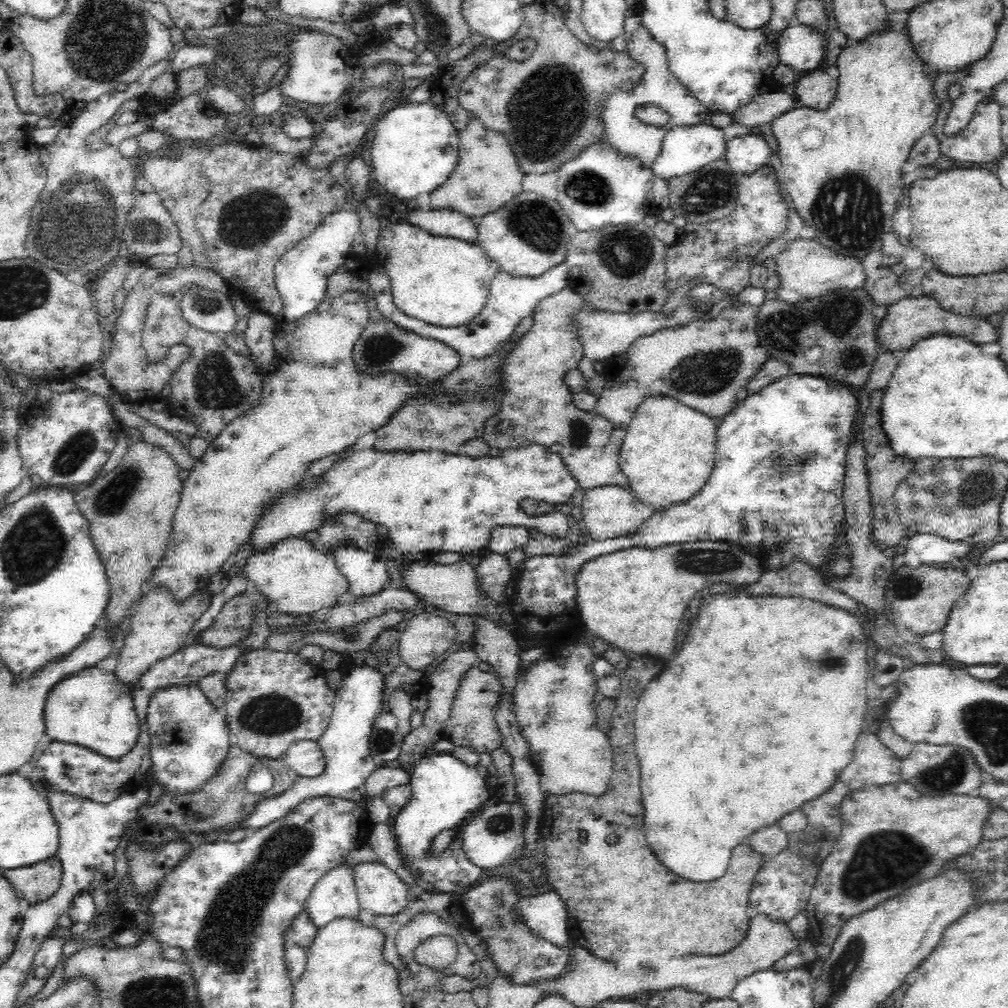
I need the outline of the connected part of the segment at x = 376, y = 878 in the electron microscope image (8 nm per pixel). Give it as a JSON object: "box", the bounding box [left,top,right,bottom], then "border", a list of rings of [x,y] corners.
{"box":[354,861,411,916],"border":[[[382,861],[356,864],[354,871],[362,910],[370,910],[378,916],[396,916],[408,906],[411,898],[408,886]]]}

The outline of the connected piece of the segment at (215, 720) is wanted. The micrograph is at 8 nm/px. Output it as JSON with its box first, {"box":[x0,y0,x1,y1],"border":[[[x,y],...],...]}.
{"box":[146,681,229,794],"border":[[[196,681],[156,687],[150,695],[146,716],[150,735],[151,763],[162,794],[195,791],[210,778],[228,752],[229,731],[224,713],[212,705]]]}

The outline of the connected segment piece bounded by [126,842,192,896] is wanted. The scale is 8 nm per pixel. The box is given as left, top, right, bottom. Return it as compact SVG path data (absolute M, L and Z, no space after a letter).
M172 842L156 850L143 850L135 844L126 846L126 858L130 866L132 885L136 895L145 895L150 890L157 888L164 876L180 864L186 852L190 850L188 842Z

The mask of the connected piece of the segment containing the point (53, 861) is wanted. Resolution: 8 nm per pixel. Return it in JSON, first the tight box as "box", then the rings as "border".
{"box":[4,856,62,905],"border":[[[57,856],[31,866],[4,871],[11,886],[30,905],[50,898],[61,885],[62,866]]]}

